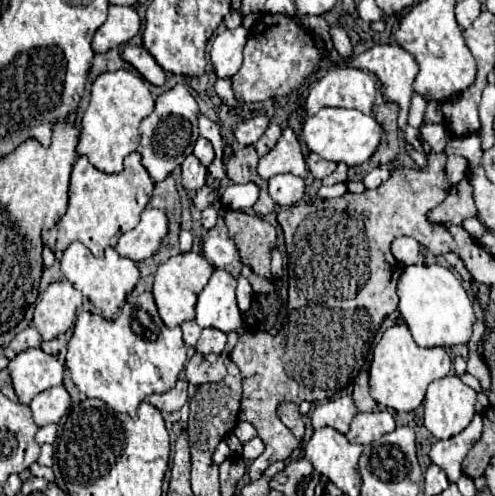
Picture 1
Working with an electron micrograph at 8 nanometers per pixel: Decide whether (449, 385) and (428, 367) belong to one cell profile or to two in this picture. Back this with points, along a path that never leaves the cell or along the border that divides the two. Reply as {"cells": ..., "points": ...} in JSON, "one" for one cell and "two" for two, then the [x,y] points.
{"cells":"two","points":[[422,408],[428,386],[434,380],[444,378],[444,376],[448,376],[448,374],[451,374],[452,372]]}

